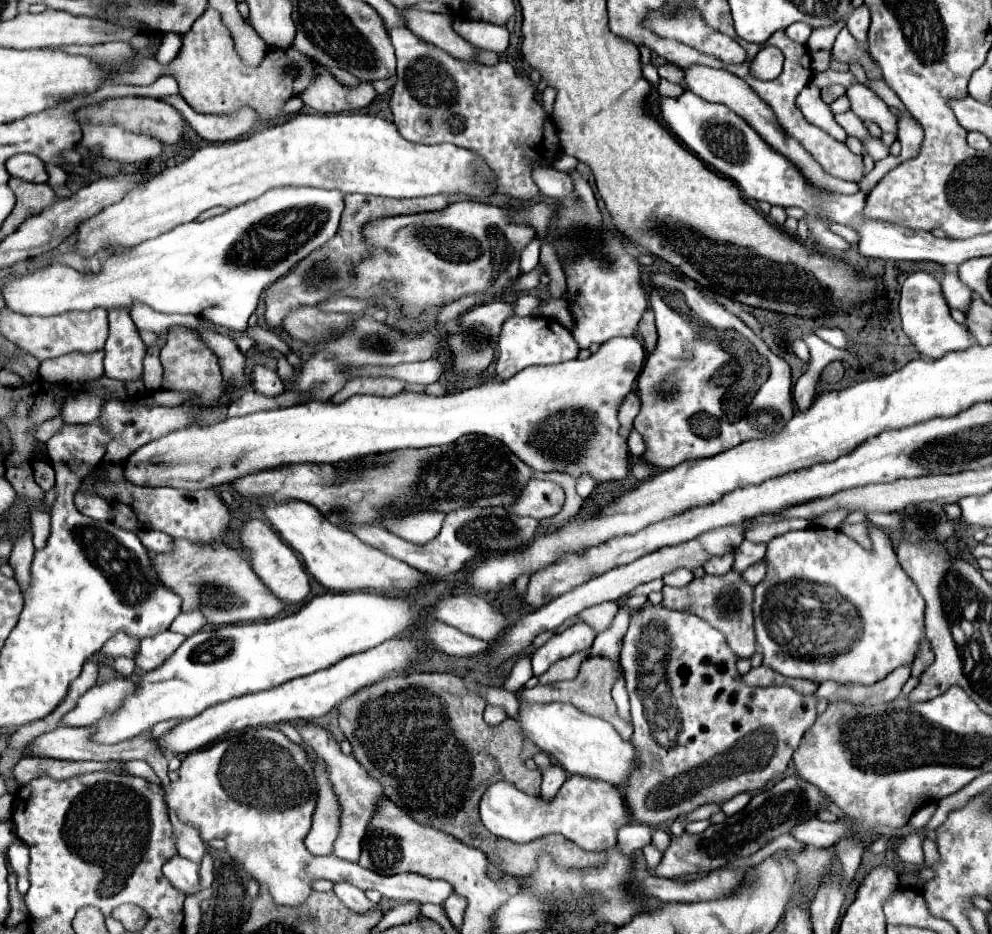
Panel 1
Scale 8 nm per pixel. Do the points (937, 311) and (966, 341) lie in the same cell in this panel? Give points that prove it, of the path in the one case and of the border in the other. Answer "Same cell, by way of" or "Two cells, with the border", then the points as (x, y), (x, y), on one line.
Same cell, by way of (943, 332)

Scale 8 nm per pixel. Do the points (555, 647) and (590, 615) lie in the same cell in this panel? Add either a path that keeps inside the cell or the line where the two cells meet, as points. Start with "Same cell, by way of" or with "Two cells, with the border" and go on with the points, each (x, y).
Two cells, with the border (553, 635), (571, 628), (577, 621), (586, 622), (597, 633)

